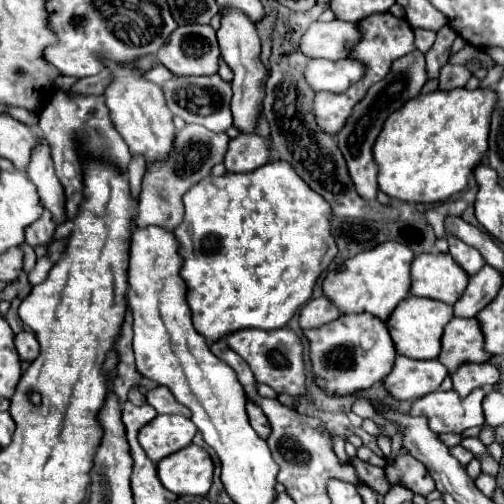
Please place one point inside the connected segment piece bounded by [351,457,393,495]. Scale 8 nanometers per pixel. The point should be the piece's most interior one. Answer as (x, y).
(375, 477)

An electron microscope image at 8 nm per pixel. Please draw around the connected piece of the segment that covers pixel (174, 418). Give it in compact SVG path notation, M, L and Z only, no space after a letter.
M157 415L139 431L139 443L153 463L191 445L197 429L181 415Z

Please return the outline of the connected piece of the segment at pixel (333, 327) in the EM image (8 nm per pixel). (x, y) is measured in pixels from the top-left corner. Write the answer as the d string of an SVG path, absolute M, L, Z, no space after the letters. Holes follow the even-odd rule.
M369 313L343 315L335 321L331 321L329 325L323 325L317 329L307 329L303 333L311 343L311 363L313 363L317 385L331 393L337 393L337 395L357 393L357 391L367 389L373 383L385 379L391 373L395 357L397 357L397 351L395 351L387 325ZM365 333L375 335L375 345L369 349L365 349L363 341L361 341Z

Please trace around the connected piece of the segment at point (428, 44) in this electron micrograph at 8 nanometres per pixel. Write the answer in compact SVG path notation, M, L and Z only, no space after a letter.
M417 28L414 30L414 34L415 47L417 47L421 53L427 53L427 51L433 47L435 33L433 33L433 31L427 31L427 29Z

